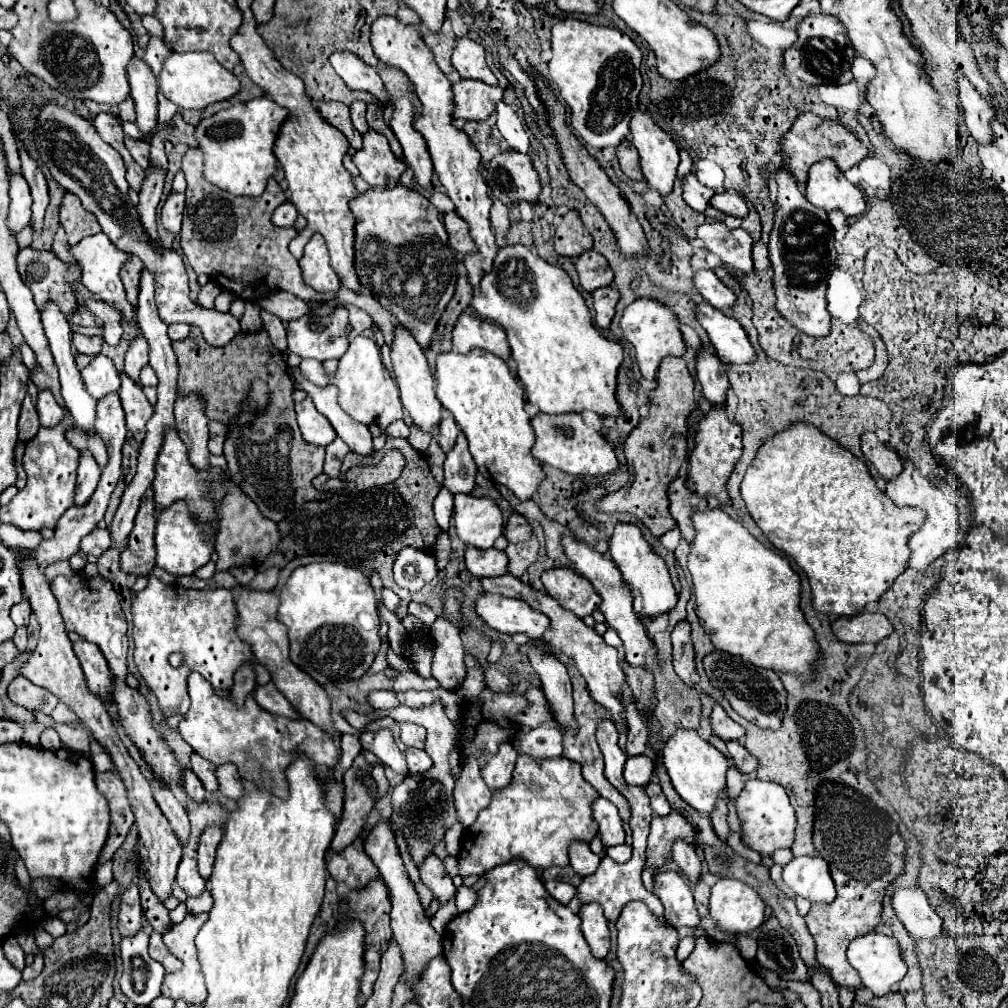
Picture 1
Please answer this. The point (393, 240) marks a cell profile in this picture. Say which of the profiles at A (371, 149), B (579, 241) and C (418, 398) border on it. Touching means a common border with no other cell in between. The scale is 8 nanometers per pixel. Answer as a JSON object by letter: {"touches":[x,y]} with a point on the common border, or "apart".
{"A":{"touches":[385,186]},"B":"apart","C":{"touches":[410,333]}}

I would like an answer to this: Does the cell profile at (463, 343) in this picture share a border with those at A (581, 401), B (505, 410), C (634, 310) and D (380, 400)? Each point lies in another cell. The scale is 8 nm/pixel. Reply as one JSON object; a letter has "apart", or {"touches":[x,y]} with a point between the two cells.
{"A":{"touches":[501,328]},"B":{"touches":[481,348]},"C":"apart","D":"apart"}

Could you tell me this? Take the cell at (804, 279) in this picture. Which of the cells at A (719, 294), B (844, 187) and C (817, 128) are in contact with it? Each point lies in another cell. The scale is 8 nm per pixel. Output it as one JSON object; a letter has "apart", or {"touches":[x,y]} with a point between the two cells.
{"A":"apart","B":{"touches":[814,204]},"C":{"touches":[793,178]}}

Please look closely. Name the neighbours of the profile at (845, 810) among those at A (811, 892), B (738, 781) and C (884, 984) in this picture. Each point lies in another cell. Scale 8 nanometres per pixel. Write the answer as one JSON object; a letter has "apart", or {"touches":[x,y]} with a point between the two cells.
{"A":{"touches":[832,881]},"B":"apart","C":{"touches":[846,956]}}

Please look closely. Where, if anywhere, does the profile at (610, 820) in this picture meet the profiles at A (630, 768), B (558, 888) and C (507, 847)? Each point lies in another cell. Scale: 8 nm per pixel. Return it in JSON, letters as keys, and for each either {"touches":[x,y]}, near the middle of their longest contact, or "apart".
{"A":"apart","B":"apart","C":{"touches":[591,814]}}

